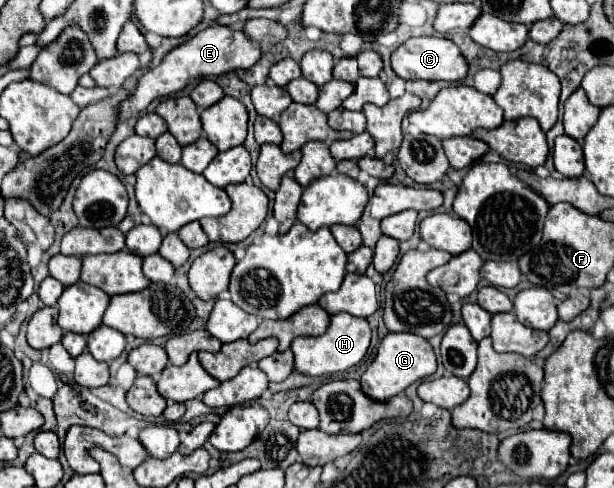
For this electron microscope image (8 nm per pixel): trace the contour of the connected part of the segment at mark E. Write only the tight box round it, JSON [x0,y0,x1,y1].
[119,24,263,120]

